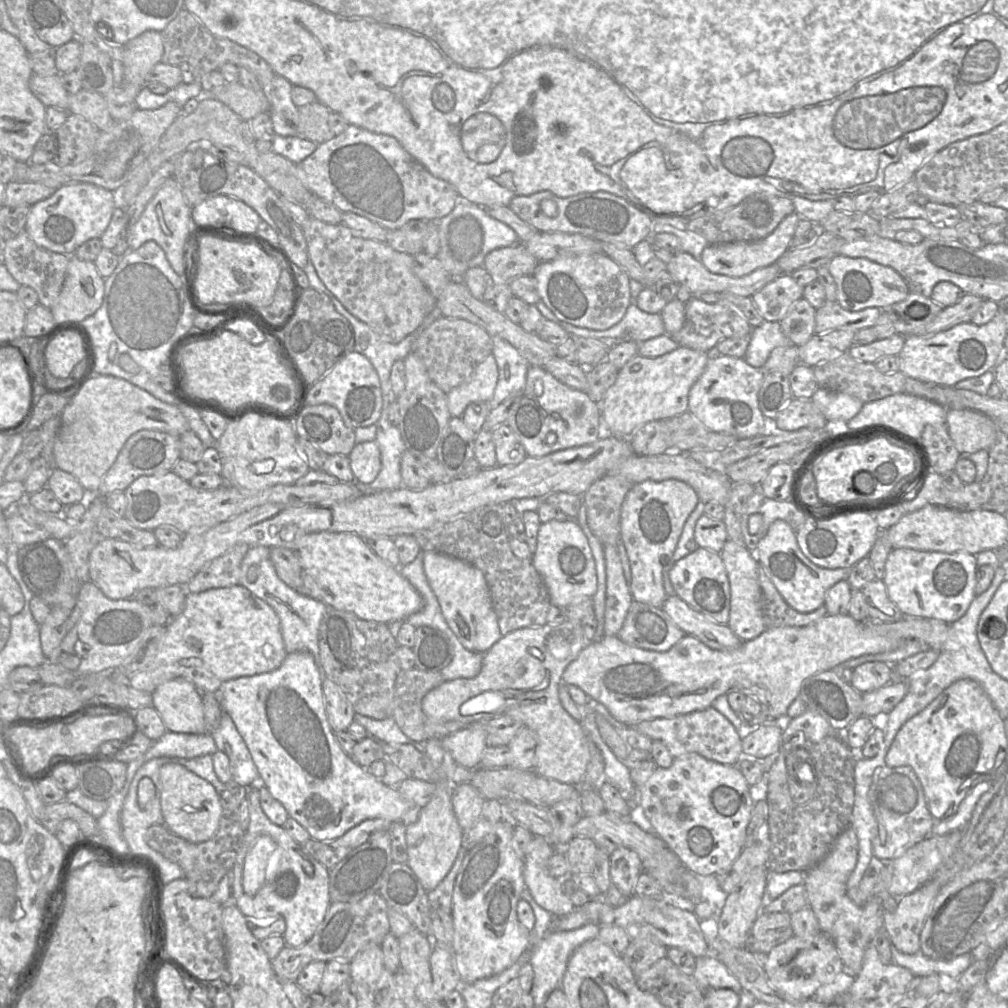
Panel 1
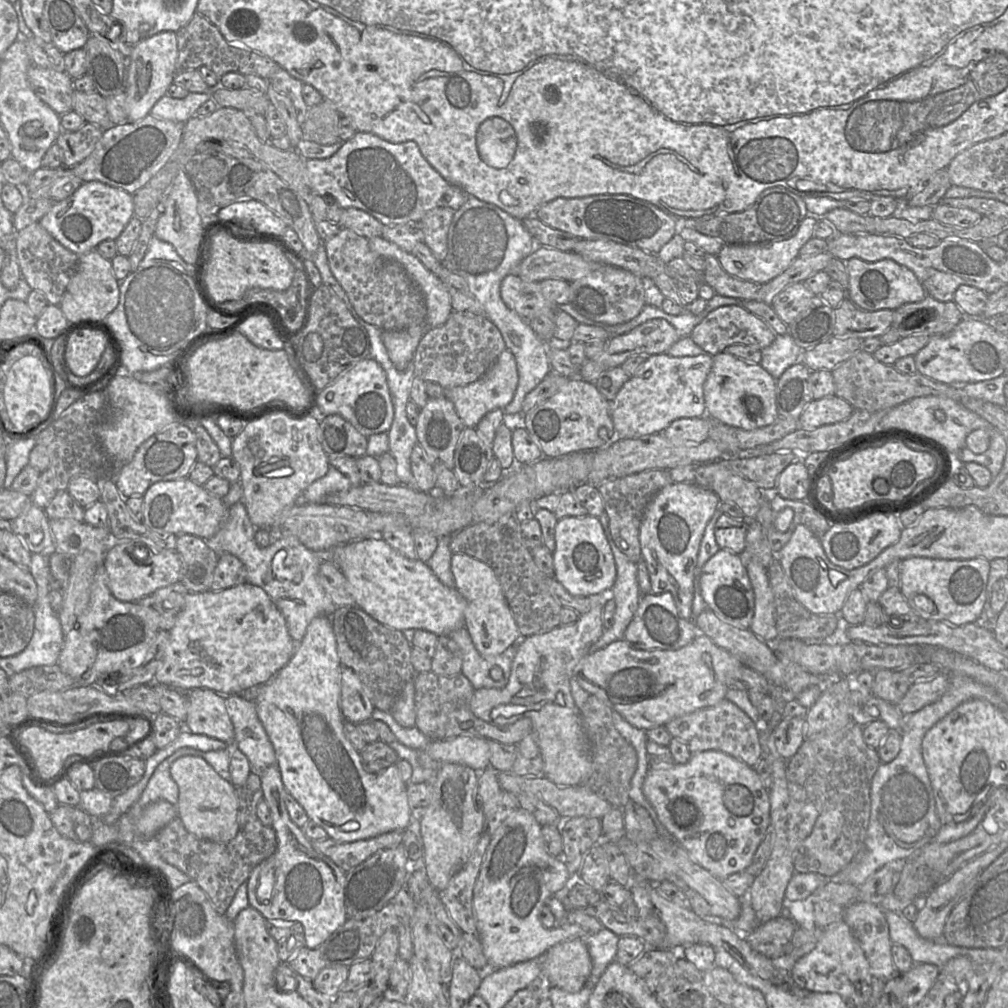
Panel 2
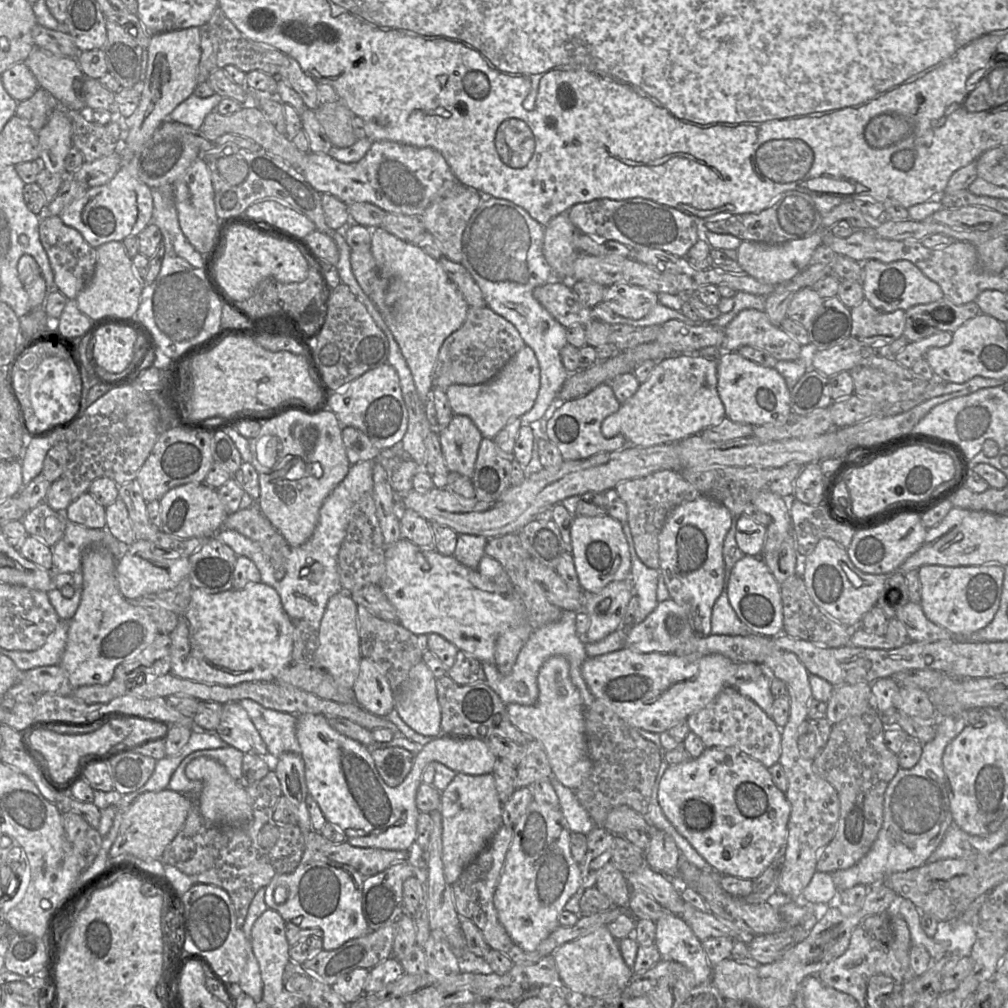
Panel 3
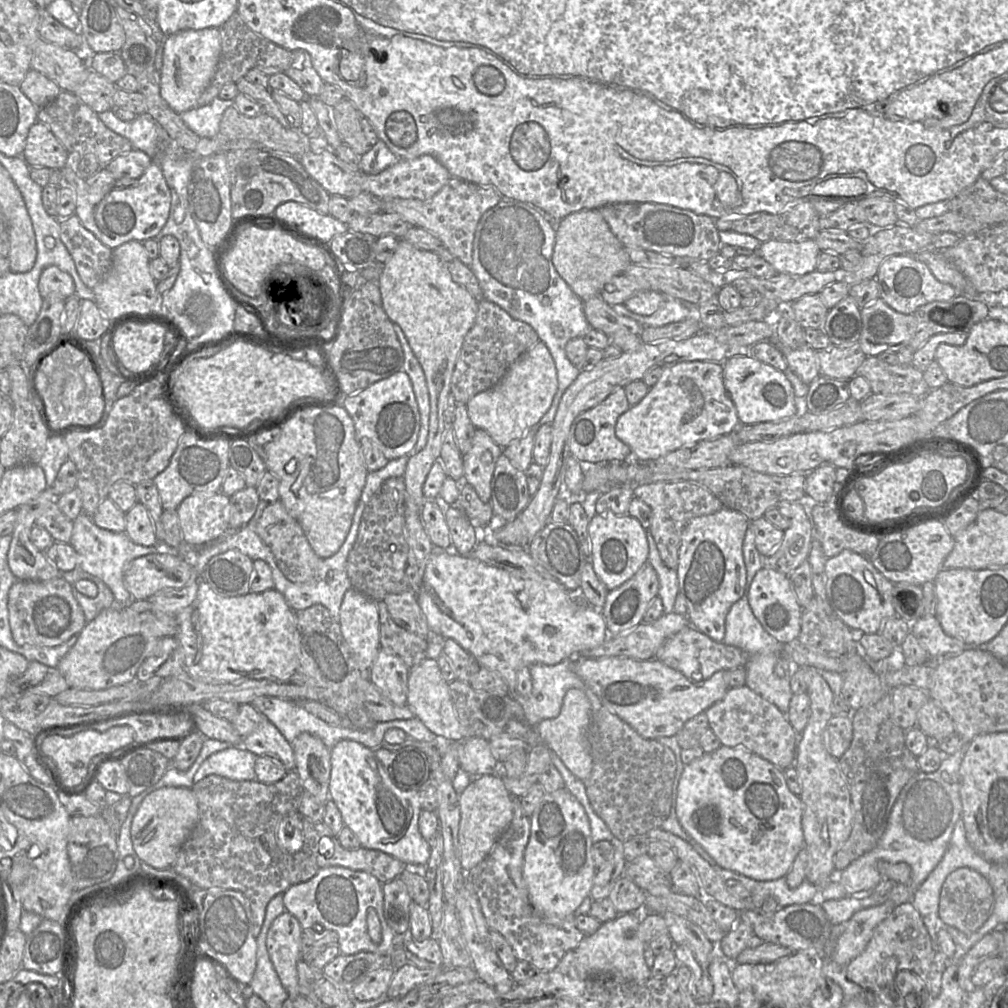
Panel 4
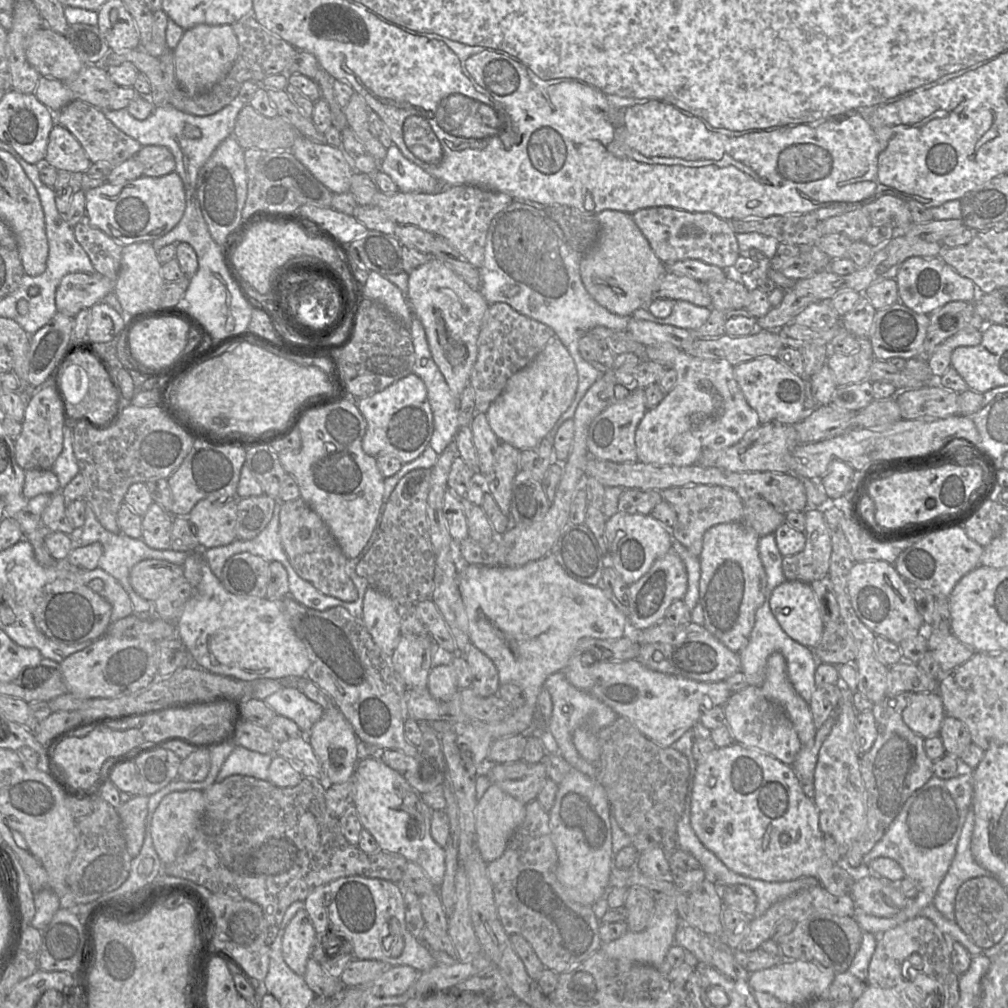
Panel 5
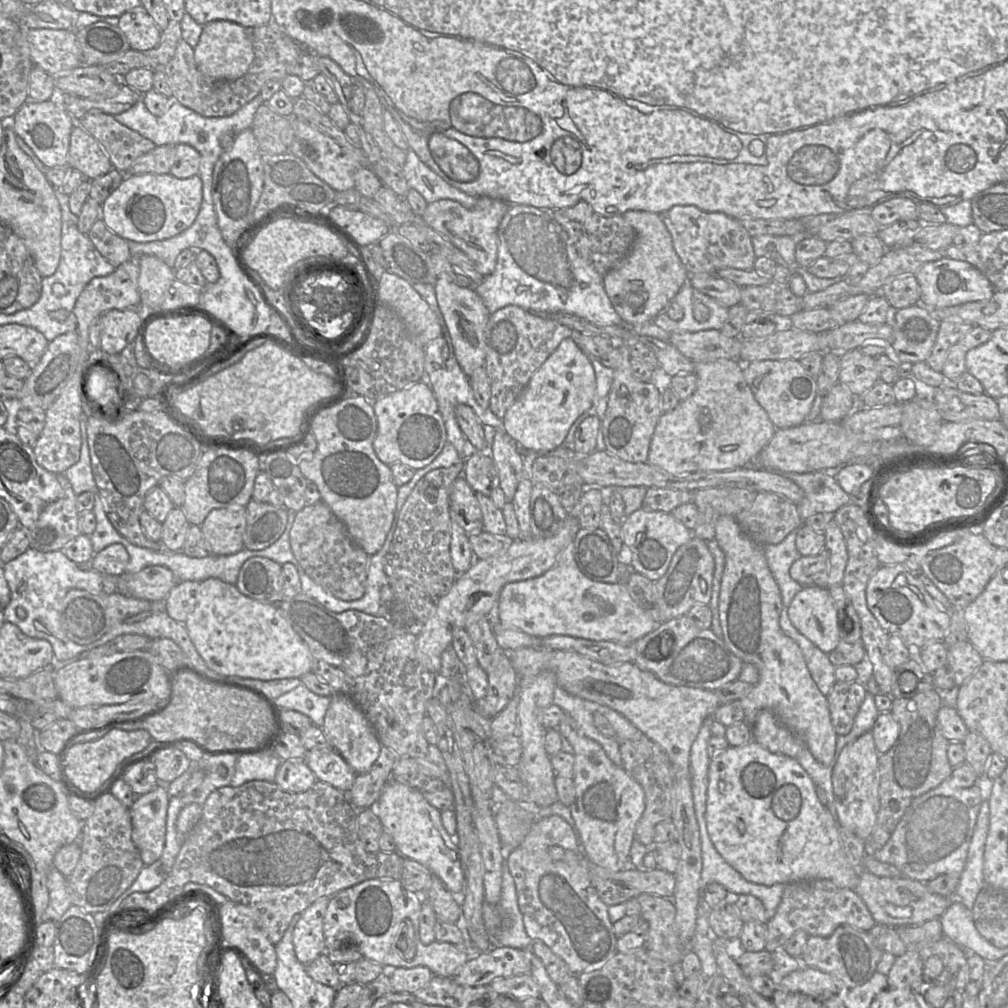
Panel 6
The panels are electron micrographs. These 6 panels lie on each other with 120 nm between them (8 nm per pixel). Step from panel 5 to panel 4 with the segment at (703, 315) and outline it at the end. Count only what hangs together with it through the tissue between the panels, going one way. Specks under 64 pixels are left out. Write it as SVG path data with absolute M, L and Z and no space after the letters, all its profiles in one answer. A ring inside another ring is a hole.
M665 298L660 308L649 316L636 314L627 309L624 304L614 304L612 307L616 313L629 317L645 327L659 327L681 322L695 315L694 309L685 306L675 298Z

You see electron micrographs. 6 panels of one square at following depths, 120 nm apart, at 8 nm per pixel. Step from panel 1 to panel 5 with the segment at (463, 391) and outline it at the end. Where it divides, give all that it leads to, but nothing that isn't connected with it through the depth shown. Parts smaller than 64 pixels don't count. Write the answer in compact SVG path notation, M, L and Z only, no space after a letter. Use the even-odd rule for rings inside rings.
M554 337L526 367L508 379L502 393L486 411L486 419L501 442L508 443L519 450L535 449L560 419L561 415L571 406L577 388L578 373L575 362L561 340Z

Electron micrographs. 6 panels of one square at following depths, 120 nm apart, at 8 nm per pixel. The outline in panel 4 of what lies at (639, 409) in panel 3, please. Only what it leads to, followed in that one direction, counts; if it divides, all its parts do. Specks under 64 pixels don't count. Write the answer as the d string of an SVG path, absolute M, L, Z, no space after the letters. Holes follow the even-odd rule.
M680 361L664 366L661 377L650 387L647 395L619 416L615 434L631 448L635 459L652 461L699 441L732 434L739 424L736 407L724 386L722 364L712 361Z

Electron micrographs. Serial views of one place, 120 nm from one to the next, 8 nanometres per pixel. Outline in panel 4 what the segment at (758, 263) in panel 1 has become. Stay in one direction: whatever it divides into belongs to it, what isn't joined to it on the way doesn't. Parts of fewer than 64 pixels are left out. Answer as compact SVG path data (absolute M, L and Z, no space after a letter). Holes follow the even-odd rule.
M816 240L762 242L757 254L773 266L778 274L804 275L816 270L821 250Z

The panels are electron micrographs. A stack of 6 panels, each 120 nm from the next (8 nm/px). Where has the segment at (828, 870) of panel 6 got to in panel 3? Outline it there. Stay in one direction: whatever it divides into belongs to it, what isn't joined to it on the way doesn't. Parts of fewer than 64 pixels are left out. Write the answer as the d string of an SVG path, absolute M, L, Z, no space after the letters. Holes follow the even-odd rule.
M706 748L695 759L668 766L657 784L657 801L676 830L722 876L754 880L785 847L790 803L775 786L768 769L738 748Z

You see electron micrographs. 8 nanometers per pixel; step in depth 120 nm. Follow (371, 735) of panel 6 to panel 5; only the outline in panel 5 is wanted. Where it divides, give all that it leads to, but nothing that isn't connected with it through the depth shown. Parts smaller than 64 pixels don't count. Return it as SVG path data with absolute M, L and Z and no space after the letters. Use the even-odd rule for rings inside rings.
M333 706L324 710L321 719L304 734L322 767L322 777L318 779L326 788L351 779L356 765L363 755L363 745L342 712Z

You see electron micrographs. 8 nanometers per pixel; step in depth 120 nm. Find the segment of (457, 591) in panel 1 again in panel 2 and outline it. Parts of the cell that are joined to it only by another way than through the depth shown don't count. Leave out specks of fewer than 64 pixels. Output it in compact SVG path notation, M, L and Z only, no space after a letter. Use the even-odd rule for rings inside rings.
M453 554L451 572L453 587L466 600L464 628L481 655L499 655L518 643L520 637L526 637L521 636L501 584L489 565L466 554Z

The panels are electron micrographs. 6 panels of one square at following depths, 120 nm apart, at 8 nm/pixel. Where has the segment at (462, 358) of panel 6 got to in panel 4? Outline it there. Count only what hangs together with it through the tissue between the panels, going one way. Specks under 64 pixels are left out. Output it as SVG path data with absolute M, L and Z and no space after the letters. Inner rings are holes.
M404 239L398 240L396 248L383 263L383 269L377 284L381 293L382 308L390 320L402 329L424 371L429 392L430 414L427 443L421 451L409 456L405 472L402 476L406 491L411 501L419 507L420 514L423 504L427 500L434 500L428 499L424 495L423 483L431 465L440 456L443 433L446 429L444 413L453 401L451 395L451 378L464 338L474 325L479 302L467 289L452 279L447 266L435 252L418 249Z

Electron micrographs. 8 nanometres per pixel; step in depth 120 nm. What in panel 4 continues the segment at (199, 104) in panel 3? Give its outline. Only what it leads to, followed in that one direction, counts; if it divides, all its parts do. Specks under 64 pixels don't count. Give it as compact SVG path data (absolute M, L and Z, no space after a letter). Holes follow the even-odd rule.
M214 99L210 104L194 107L181 114L185 125L203 138L219 135L220 121L225 110L234 105L234 100Z

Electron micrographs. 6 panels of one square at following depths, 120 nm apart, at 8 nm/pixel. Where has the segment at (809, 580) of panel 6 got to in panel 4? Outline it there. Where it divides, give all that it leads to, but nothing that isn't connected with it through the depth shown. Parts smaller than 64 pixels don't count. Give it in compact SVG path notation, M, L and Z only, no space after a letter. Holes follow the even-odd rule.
M783 501L776 508L790 521L790 526L784 531L780 546L764 556L763 566L789 575L808 560L813 541L813 525L800 502Z

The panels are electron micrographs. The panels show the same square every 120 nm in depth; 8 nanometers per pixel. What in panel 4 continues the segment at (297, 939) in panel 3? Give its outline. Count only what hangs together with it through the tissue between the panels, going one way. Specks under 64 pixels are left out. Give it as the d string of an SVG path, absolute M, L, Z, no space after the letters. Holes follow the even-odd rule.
M312 928L302 929L300 959L322 971L326 964L342 954L338 948L338 939L338 934L333 930L318 932Z

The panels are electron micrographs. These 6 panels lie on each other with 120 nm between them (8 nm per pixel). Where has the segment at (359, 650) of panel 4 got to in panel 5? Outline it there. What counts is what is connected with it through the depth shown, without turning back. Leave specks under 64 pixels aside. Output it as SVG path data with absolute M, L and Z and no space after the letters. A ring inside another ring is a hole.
M369 587L363 596L361 619L379 648L392 654L402 635L401 620L394 600Z

